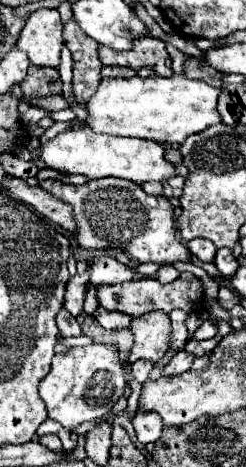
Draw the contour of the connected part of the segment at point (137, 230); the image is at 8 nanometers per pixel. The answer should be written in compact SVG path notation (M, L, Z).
M55 179L39 183L45 191L69 203L77 221L77 243L83 249L121 249L139 263L189 261L189 249L175 237L173 205L163 195L149 195L127 179L93 179L85 185L67 185Z

